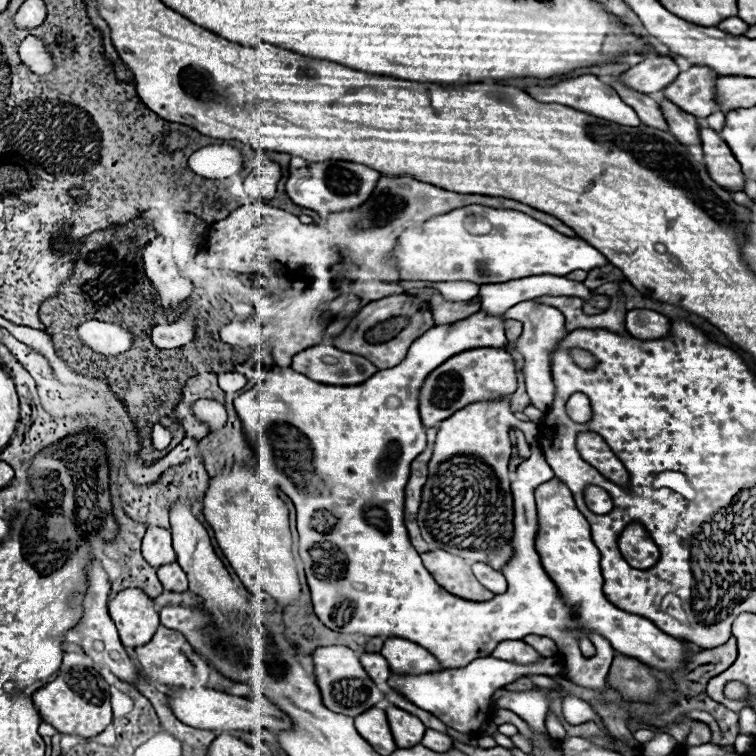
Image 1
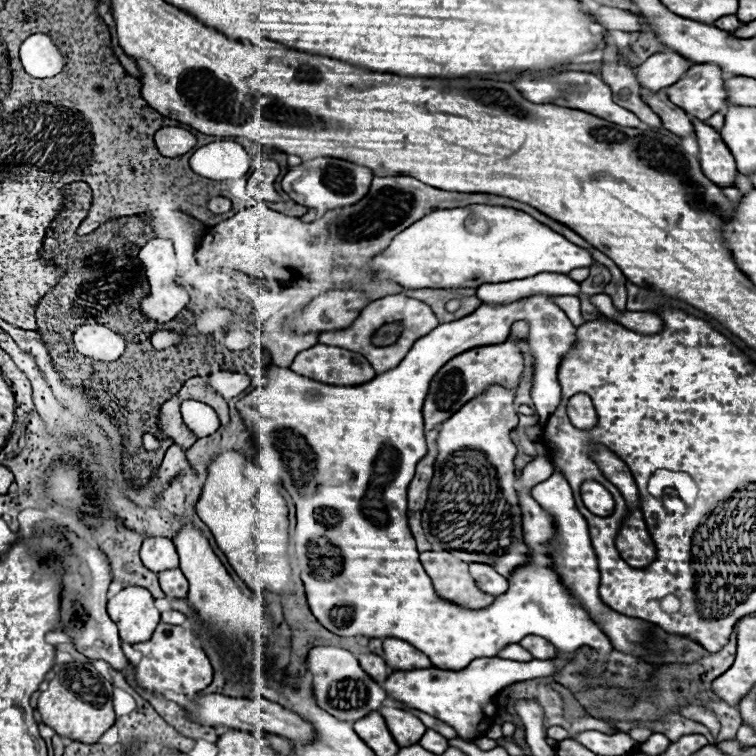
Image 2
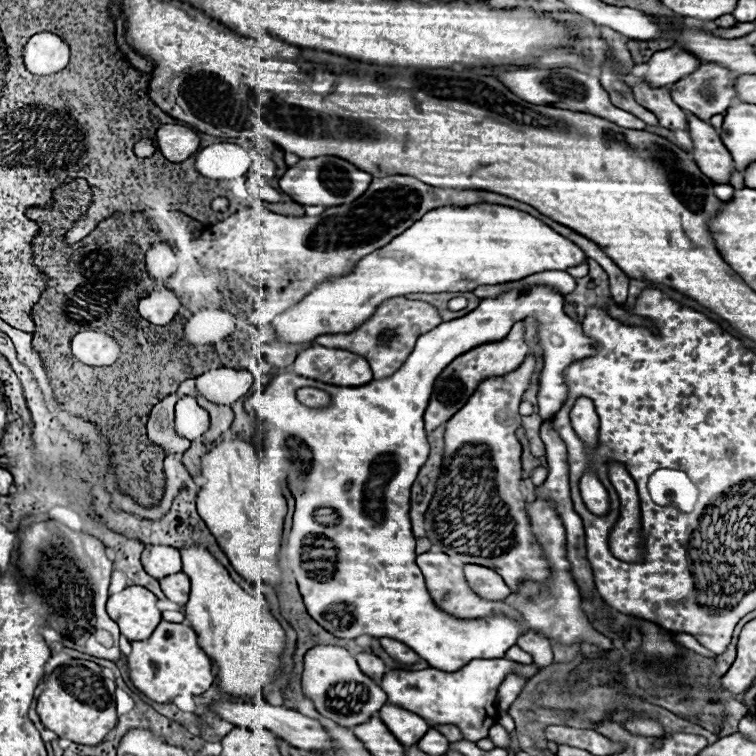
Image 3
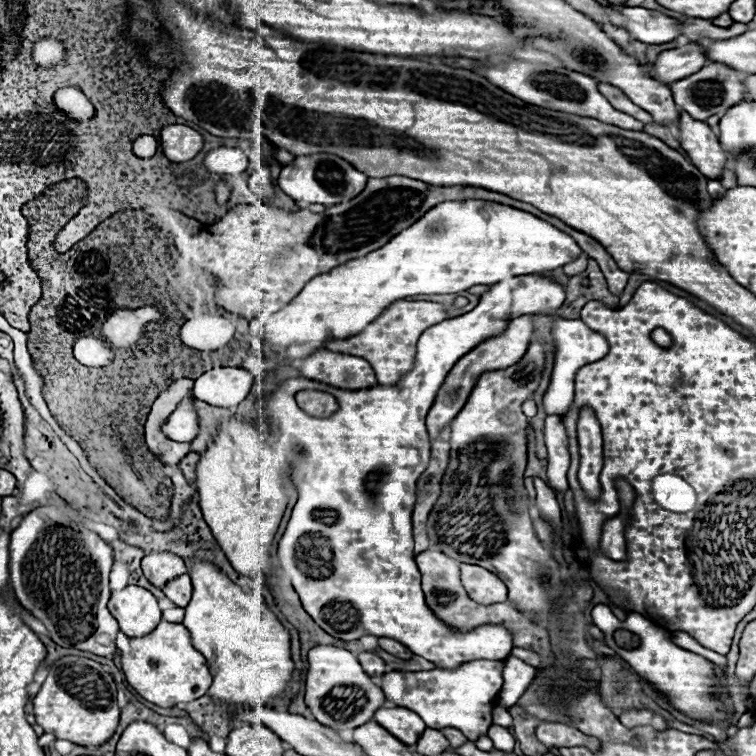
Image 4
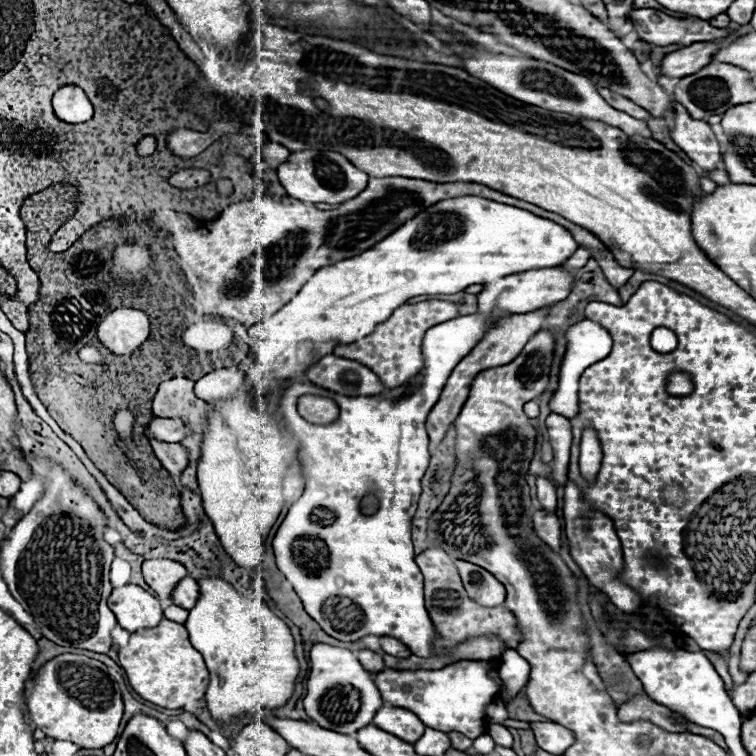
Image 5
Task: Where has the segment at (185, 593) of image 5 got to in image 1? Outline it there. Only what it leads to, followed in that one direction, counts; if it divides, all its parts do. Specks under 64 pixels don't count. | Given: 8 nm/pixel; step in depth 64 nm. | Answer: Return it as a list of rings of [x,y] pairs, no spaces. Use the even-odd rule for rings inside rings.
[[[178,564],[162,566],[158,570],[158,578],[160,578],[164,590],[168,590],[168,592],[186,592],[188,590],[188,578]]]

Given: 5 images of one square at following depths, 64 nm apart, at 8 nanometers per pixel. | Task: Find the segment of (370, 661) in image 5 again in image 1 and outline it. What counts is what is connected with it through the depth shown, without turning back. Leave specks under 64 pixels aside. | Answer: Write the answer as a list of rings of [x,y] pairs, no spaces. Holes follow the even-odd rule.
[[[360,654],[360,664],[378,686],[384,686],[392,674],[392,670],[388,668],[388,662],[380,654]]]

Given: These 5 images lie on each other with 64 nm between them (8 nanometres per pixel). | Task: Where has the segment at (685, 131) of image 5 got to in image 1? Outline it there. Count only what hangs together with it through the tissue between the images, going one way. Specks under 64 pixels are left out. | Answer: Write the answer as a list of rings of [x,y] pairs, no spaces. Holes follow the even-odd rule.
[[[700,126],[700,138],[702,138],[704,164],[710,178],[724,190],[742,190],[744,176],[740,172],[740,164],[728,150],[726,142],[708,126]]]

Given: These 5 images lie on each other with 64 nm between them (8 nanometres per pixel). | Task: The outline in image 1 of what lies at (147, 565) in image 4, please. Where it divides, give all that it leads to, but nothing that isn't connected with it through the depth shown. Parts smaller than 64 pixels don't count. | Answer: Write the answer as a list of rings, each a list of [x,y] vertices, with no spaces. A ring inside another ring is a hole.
[[[148,528],[142,540],[142,556],[152,568],[160,568],[176,562],[170,532],[164,528]]]

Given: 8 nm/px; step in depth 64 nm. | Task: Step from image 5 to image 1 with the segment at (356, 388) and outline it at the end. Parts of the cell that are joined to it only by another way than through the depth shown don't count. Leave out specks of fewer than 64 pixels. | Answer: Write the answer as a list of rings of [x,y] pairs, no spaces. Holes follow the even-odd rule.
[[[318,344],[298,352],[292,360],[292,370],[316,382],[334,386],[356,386],[378,372],[364,356],[342,352],[328,344]]]

